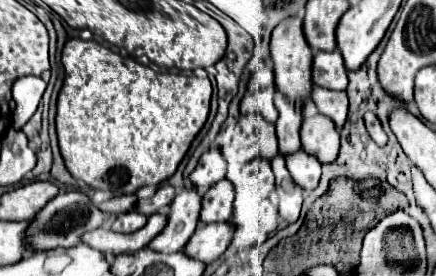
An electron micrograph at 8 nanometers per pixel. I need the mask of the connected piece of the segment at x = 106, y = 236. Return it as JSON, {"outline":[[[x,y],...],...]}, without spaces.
{"outline":[[[154,213],[148,217],[146,227],[142,227],[136,233],[122,235],[122,233],[110,231],[108,227],[98,227],[98,229],[82,235],[82,243],[102,251],[106,257],[118,257],[118,255],[134,253],[134,251],[146,247],[154,239],[154,235],[158,235],[162,231],[162,227],[166,227],[166,215]]]}

